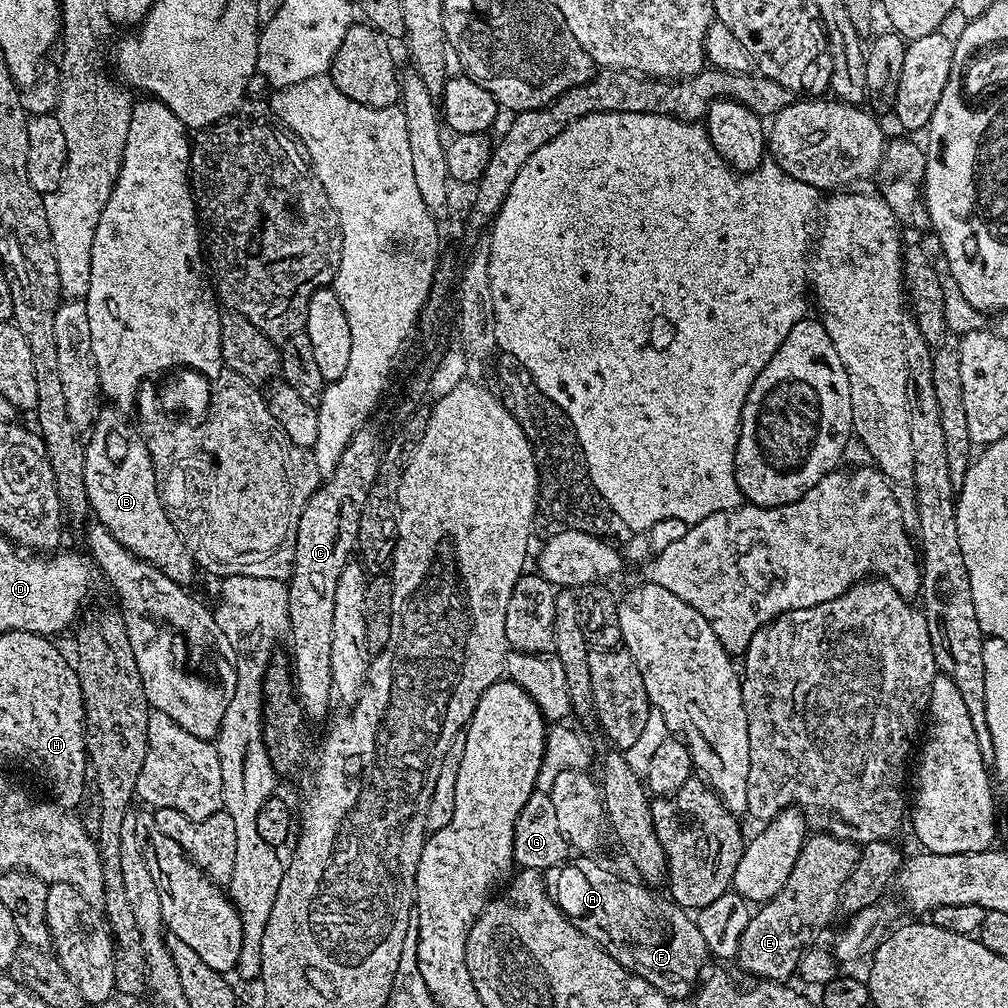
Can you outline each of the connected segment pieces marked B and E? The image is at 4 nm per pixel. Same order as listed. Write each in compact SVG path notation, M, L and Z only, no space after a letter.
M120 416L104 419L97 419L84 449L86 494L90 498L91 515L106 526L108 533L122 542L128 552L154 565L174 583L191 585L192 575L198 572L197 563L160 501L155 468L142 436L131 423L124 424Z
M812 834L805 839L798 862L794 862L794 870L790 870L790 878L786 878L786 886L782 886L772 900L753 911L742 934L735 959L740 960L741 966L752 978L791 981L791 976L800 967L800 958L806 946L811 945L815 941L812 939L831 922L832 915L837 915L840 891L859 857L860 848L848 840L823 834Z

